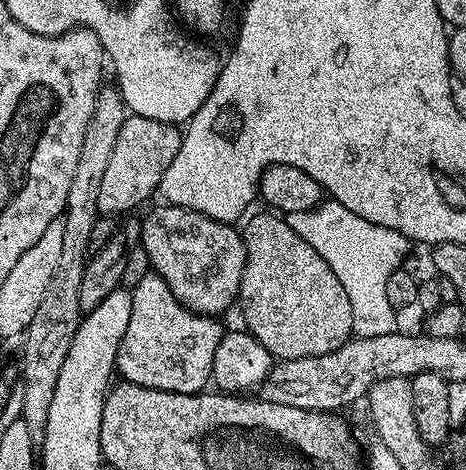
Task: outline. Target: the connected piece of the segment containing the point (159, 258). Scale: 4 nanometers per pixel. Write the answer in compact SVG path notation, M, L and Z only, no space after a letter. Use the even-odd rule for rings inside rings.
M161 205L142 222L140 245L142 251L150 257L153 273L165 280L172 296L183 309L201 316L219 316L218 314L224 313L230 305L235 305L238 296L242 268L246 263L241 233L233 225L217 222L200 212L185 210L183 206Z

